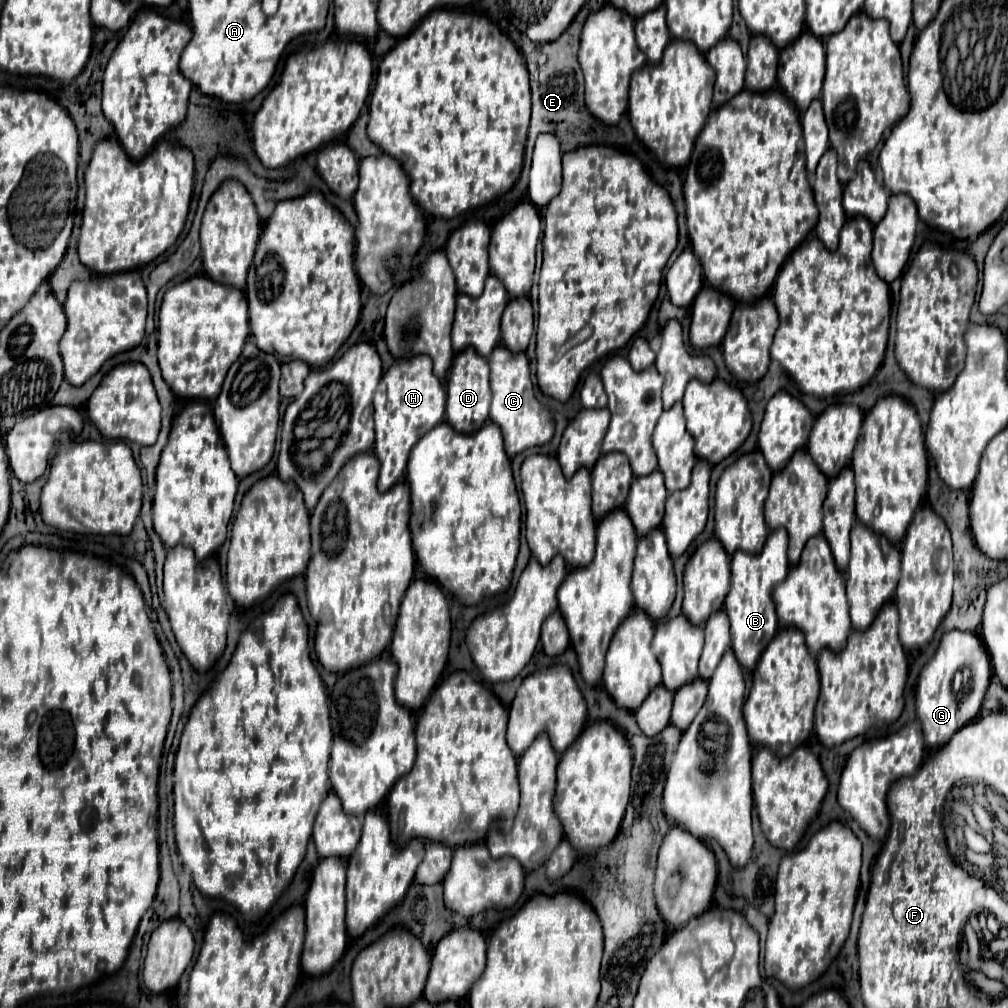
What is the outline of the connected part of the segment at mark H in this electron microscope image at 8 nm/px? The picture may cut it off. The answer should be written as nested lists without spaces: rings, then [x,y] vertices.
[[[416,356],[414,360],[398,360],[382,376],[374,394],[374,424],[376,442],[374,454],[380,460],[378,490],[386,492],[398,480],[402,480],[408,454],[412,446],[436,424],[444,420],[446,408],[446,384],[432,374],[428,356]]]

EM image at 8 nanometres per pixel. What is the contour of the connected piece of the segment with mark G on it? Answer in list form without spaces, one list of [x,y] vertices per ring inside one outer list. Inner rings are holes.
[[[952,630],[942,636],[934,658],[922,668],[918,686],[916,686],[916,716],[920,720],[928,748],[942,748],[962,726],[970,724],[978,716],[984,702],[984,694],[990,684],[990,676],[992,676],[992,670],[990,670],[988,650],[976,638],[976,634]],[[964,668],[970,668],[972,672],[970,692],[964,694],[962,700],[956,700],[956,694],[952,690],[952,678],[958,670],[964,670]]]

